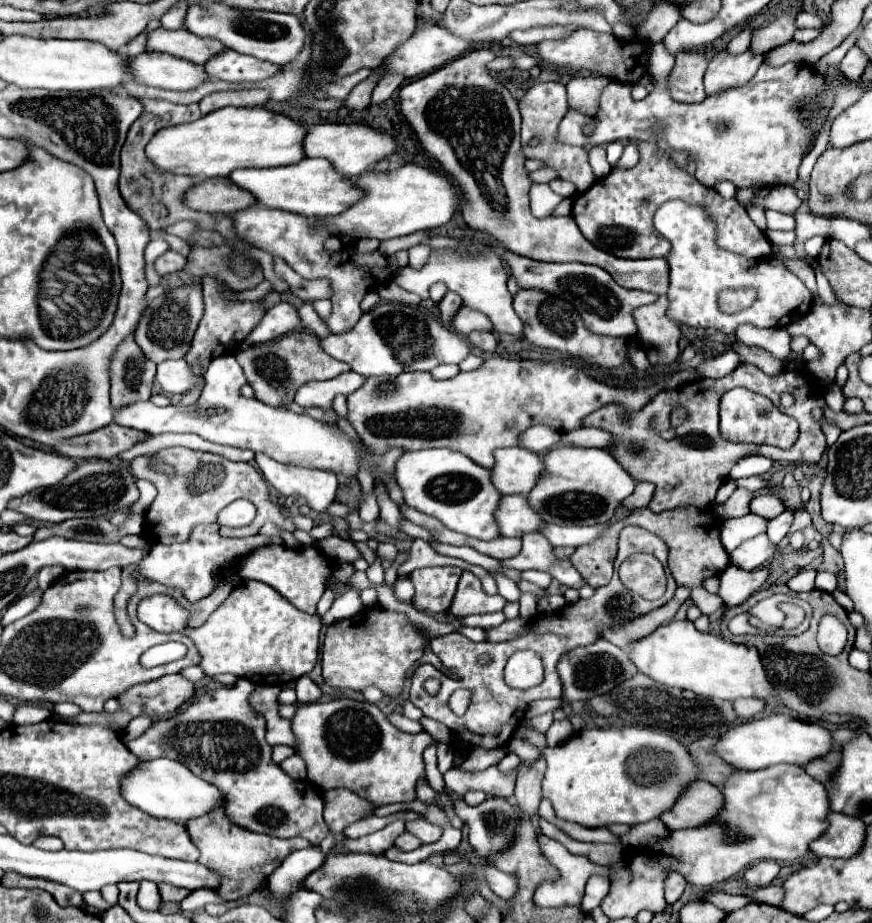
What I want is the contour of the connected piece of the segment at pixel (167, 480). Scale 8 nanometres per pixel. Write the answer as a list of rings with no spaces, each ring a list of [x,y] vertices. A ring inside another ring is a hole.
[[[182,446],[174,448],[164,448],[158,450],[156,454],[150,456],[138,456],[130,462],[132,474],[136,478],[146,478],[158,488],[158,496],[146,510],[146,532],[142,536],[154,544],[174,544],[174,542],[184,542],[196,524],[216,524],[218,512],[228,506],[230,502],[238,498],[246,498],[256,506],[256,518],[252,524],[236,530],[222,530],[222,536],[236,536],[236,538],[246,538],[246,536],[256,536],[260,528],[266,522],[276,524],[280,530],[294,534],[296,526],[282,516],[280,508],[270,502],[268,498],[268,486],[264,478],[258,474],[258,470],[248,464],[248,462],[230,462],[218,454],[212,452],[194,452]],[[154,462],[164,462],[174,468],[174,476],[166,476],[164,472],[158,472],[154,468]]]

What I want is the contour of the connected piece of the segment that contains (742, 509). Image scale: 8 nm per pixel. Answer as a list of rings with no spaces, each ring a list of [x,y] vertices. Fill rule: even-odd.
[[[736,488],[736,492],[730,496],[730,500],[724,502],[722,506],[714,506],[714,510],[720,518],[742,516],[742,514],[748,514],[748,506],[750,506],[752,498],[754,498],[754,492],[750,492],[746,488]]]

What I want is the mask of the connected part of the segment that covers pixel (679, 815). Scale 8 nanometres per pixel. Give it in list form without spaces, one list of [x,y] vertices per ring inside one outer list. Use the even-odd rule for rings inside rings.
[[[694,780],[690,782],[690,786],[682,790],[674,806],[662,812],[660,820],[666,824],[668,830],[694,828],[710,822],[720,808],[722,808],[720,790],[706,780]]]

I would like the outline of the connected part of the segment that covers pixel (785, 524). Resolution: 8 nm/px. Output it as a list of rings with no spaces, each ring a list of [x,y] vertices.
[[[786,508],[780,516],[776,516],[776,518],[772,518],[768,522],[768,532],[766,534],[768,534],[768,540],[772,544],[780,544],[780,540],[790,532],[794,516],[796,516],[796,512],[790,510],[790,508]]]

